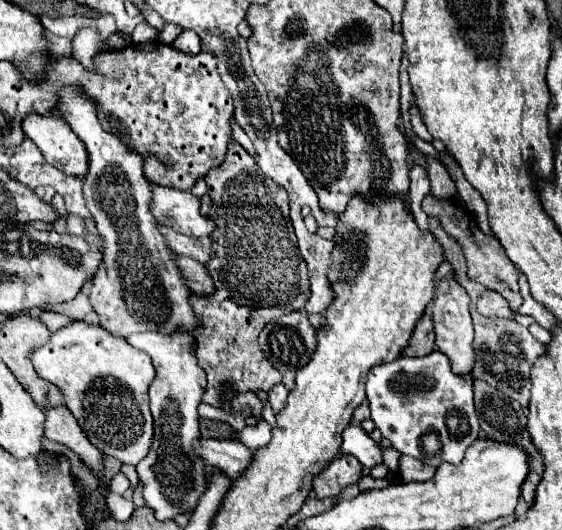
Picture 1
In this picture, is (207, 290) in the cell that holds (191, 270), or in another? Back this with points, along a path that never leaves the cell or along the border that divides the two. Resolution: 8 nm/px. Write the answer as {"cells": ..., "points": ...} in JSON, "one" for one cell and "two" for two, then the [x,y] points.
{"cells":"one","points":[[207,287]]}

